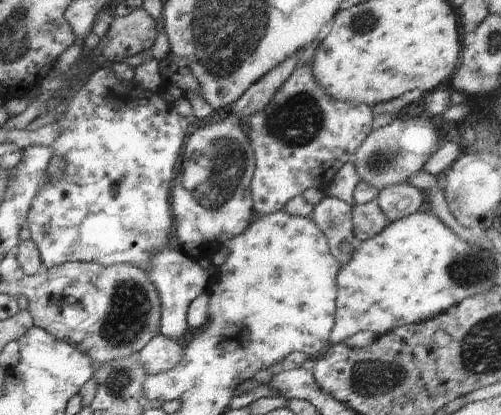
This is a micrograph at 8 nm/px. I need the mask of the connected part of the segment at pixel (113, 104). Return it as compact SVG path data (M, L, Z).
M104 65L97 69L95 73L89 75L88 83L82 89L75 93L75 97L69 101L65 115L61 117L59 123L59 137L53 141L51 149L55 155L61 155L65 165L63 177L61 179L48 179L47 183L41 187L37 197L31 203L29 209L28 221L26 227L31 232L31 240L37 247L37 253L42 262L44 270L51 267L64 265L70 262L97 263L101 266L111 266L116 264L130 264L137 268L149 265L151 257L165 249L165 245L172 241L173 216L172 216L172 191L173 181L179 175L179 165L183 156L183 143L187 140L187 129L191 124L191 119L182 117L174 109L172 102L166 102L160 94L151 93L143 89L142 85L132 79L128 84L122 86L122 83L116 78L110 65Z

